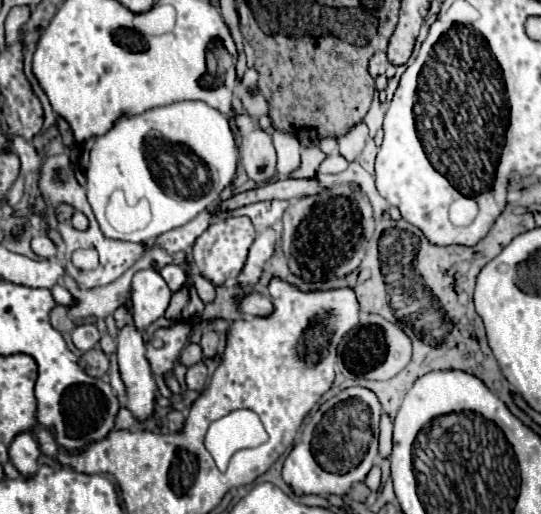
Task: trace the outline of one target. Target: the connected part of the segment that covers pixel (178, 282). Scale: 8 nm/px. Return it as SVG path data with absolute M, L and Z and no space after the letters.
M174 263L166 265L166 267L160 269L160 275L164 277L164 281L168 283L172 293L176 293L178 289L182 289L186 285L186 273L184 273L184 269L180 265L174 265Z

